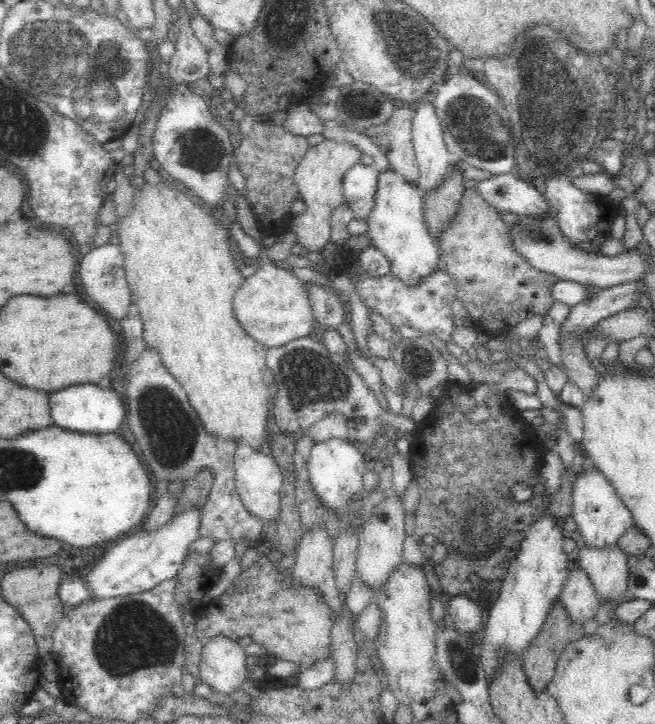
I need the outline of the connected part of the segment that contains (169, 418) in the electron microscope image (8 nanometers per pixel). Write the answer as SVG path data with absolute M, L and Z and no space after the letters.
M145 347L142 356L129 364L126 384L122 390L128 404L128 420L140 444L140 461L144 460L158 480L173 482L181 478L183 486L200 469L210 469L214 482L204 507L198 537L214 537L214 544L222 539L238 542L241 538L254 543L260 539L264 524L242 503L235 483L234 459L237 444L211 436L194 408L187 393L162 363L158 349Z

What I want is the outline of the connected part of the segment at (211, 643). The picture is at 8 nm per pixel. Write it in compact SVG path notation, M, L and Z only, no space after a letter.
M224 635L209 638L202 647L198 674L213 690L232 697L247 679L244 648Z

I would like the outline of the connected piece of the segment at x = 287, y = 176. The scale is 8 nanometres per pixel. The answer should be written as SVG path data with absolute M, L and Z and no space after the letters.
M248 113L239 120L239 128L243 138L235 149L233 161L246 180L245 192L251 212L263 237L284 234L284 228L291 226L294 217L290 213L292 204L299 197L298 187L294 183L295 170L302 155L306 154L309 140L286 132L272 119L257 118Z

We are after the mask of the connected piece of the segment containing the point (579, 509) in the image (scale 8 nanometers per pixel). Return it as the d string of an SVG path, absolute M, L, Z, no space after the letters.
M579 470L576 482L573 484L573 518L578 525L580 535L588 546L603 547L618 542L618 539L635 525L631 511L616 494L612 483L600 470Z

